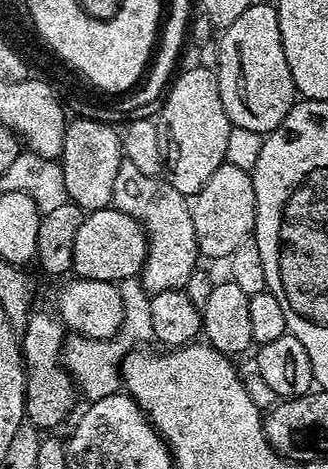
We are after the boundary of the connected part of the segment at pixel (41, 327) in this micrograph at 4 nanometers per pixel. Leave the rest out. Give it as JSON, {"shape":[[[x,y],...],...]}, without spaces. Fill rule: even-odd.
{"shape":[[[34,310],[24,320],[25,335],[20,336],[21,357],[25,360],[25,419],[38,429],[57,427],[73,411],[75,384],[63,362],[67,331],[53,315]]]}

